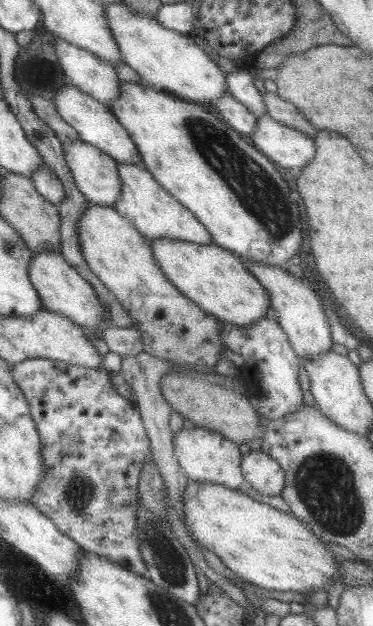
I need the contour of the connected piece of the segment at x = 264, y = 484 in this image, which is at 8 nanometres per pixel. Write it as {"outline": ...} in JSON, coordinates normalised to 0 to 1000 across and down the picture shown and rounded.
{"outline":[[[678,719],[646,732],[646,752],[657,770],[710,799],[751,792],[761,783],[764,752],[727,728],[700,719]]]}

